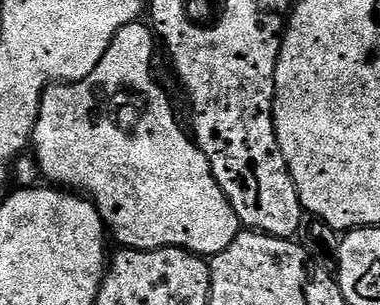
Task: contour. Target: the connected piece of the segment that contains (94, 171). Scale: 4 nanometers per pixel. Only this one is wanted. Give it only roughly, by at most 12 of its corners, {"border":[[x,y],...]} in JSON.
{"border":[[119,28],[47,87],[31,139],[54,187],[127,250],[212,256],[243,227]]}

